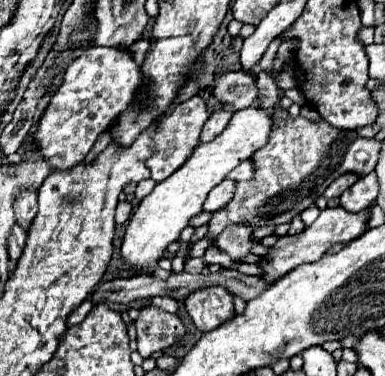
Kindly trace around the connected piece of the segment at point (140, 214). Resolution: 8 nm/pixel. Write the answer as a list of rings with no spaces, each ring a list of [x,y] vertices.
[[[249,106],[245,110],[237,110],[231,122],[227,124],[227,128],[215,140],[197,144],[189,160],[179,170],[175,170],[169,178],[159,182],[131,214],[121,246],[121,262],[127,264],[131,272],[137,272],[137,276],[155,276],[153,272],[159,266],[159,260],[163,258],[167,246],[179,240],[181,230],[189,226],[189,220],[193,216],[203,212],[203,202],[207,194],[235,166],[239,166],[243,160],[249,160],[253,152],[265,146],[271,128],[273,128],[271,112]]]

